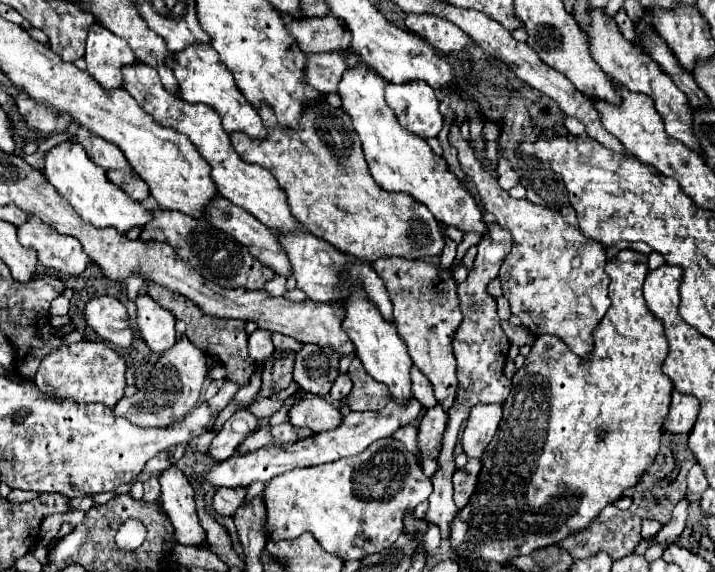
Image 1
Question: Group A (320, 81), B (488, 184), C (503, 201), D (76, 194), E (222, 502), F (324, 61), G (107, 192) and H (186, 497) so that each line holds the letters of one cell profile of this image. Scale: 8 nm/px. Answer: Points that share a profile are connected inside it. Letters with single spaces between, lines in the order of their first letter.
A F
B C
D G
E
H

